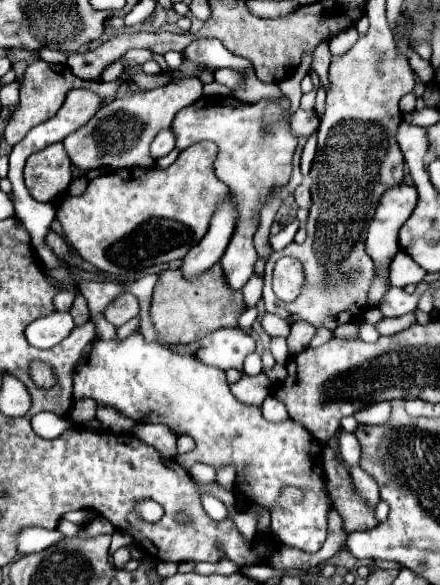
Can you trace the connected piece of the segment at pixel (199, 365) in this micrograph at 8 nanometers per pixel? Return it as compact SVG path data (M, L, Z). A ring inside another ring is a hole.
M139 332L131 334L125 340L93 340L84 349L85 357L82 366L73 370L73 398L93 398L97 404L111 406L121 414L133 418L135 422L163 422L173 428L173 420L177 420L177 430L187 434L195 440L197 448L187 454L179 456L179 464L187 470L193 462L203 462L221 470L225 466L235 468L235 482L241 484L241 492L247 496L249 502L265 506L271 512L271 536L287 544L291 548L299 548L303 552L317 552L325 538L327 538L327 514L333 508L331 494L327 490L323 462L321 462L321 446L311 436L311 432L299 424L297 420L283 420L283 422L267 422L261 416L261 410L255 406L241 404L229 390L227 376L223 370L215 366L207 366L193 356L175 356L167 348L159 344L147 344ZM287 486L295 486L303 492L303 500L287 502L283 500L281 492Z

